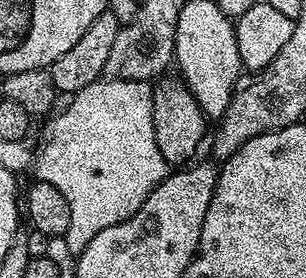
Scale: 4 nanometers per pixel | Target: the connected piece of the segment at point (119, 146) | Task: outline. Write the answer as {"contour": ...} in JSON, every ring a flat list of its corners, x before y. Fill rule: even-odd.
{"contour":[[101,78,90,86,86,86,82,91,75,93,69,99,72,101,64,109,61,107,47,121,49,124,40,132,40,145,36,148,36,174,34,176,36,180,50,182,50,186,58,186,58,191,66,197,66,202,70,205,70,226,62,238,62,244,65,244,72,251,72,254,79,254,82,250,86,250,90,238,94,238,94,234,98,234,98,230,106,230,106,226,114,226,118,222,130,218,140,209,142,202,146,202,146,198,156,189,156,186,161,184,170,174,170,166,166,162,166,158,162,158,162,150,158,150,158,142,154,138,152,90,153,85,147,80,113,80,111,78]]}

